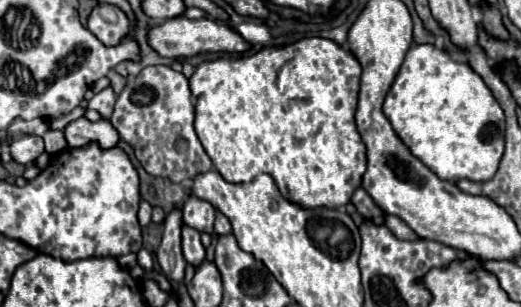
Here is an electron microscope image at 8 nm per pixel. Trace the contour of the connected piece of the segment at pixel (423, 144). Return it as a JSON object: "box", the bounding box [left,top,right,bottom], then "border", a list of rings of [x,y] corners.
{"box":[384,45,504,181],"border":[[[414,45],[386,95],[384,115],[396,135],[430,171],[446,181],[488,181],[504,153],[504,111],[468,63],[456,63],[434,45]]]}

